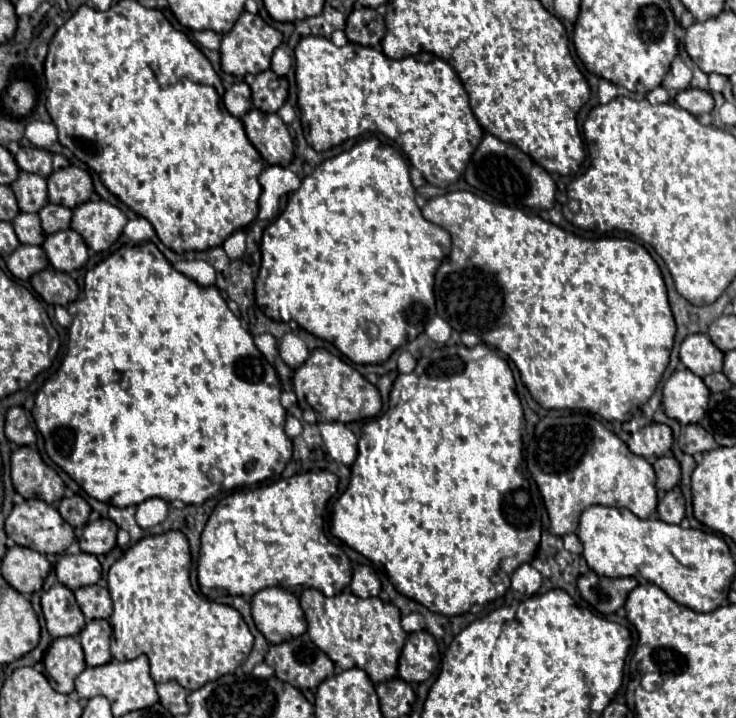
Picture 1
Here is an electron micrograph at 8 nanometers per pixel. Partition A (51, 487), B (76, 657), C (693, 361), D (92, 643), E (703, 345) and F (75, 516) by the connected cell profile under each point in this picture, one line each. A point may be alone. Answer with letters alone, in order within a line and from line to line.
A
B
C E
D
F

